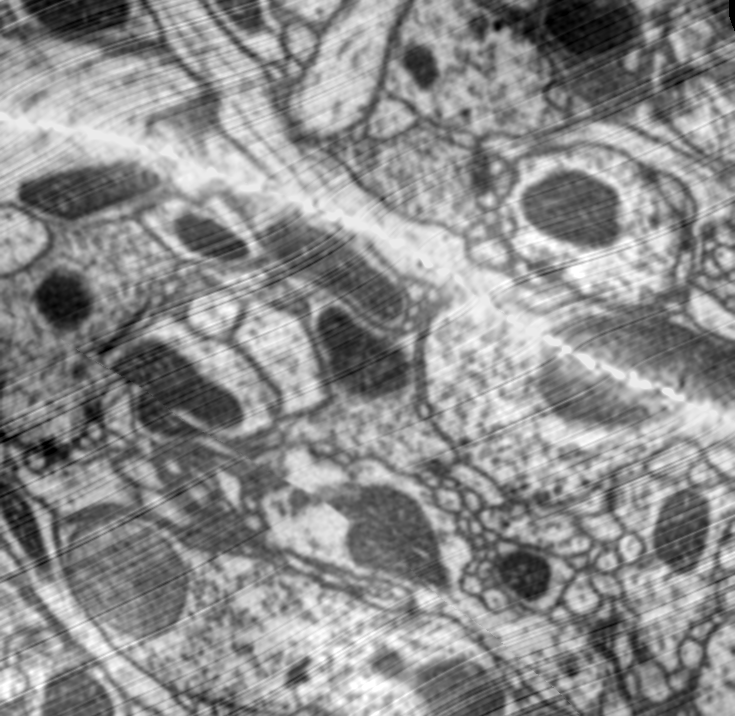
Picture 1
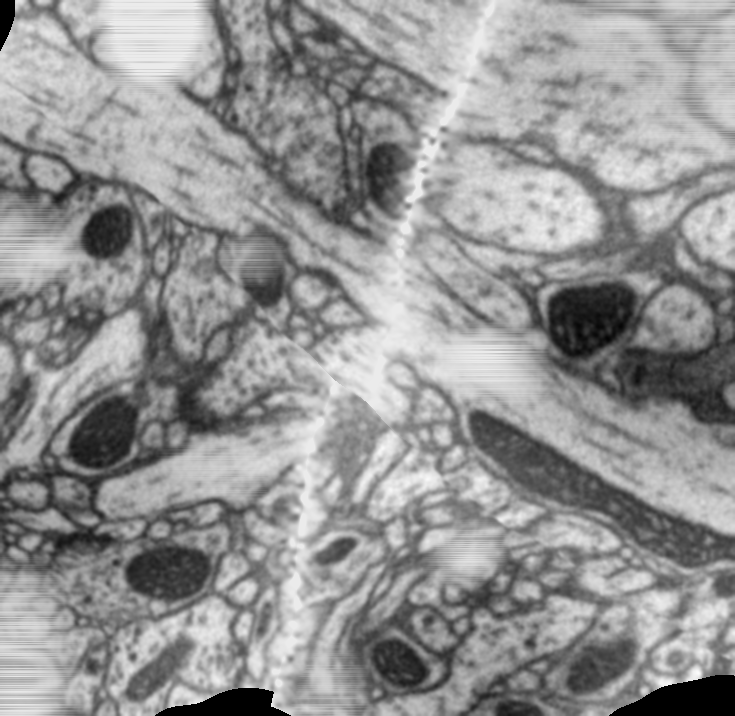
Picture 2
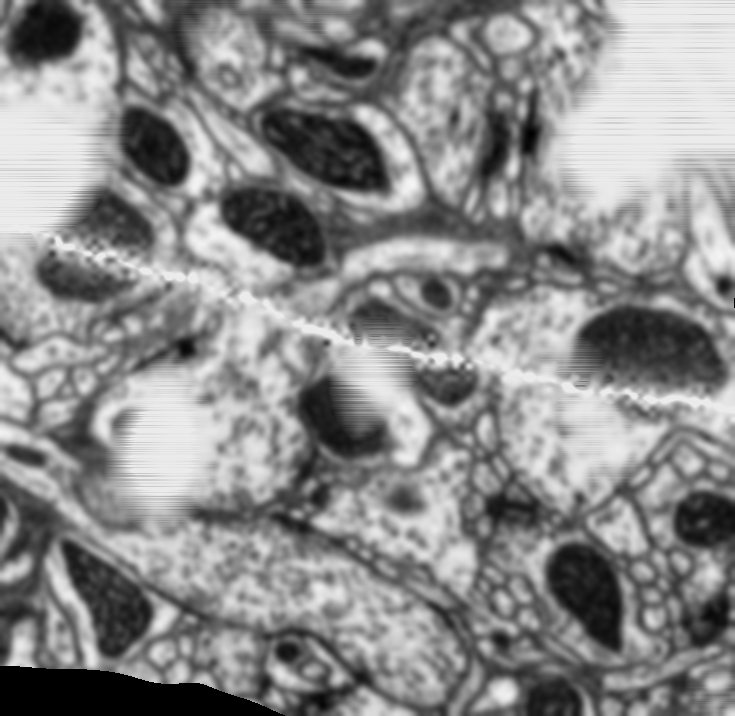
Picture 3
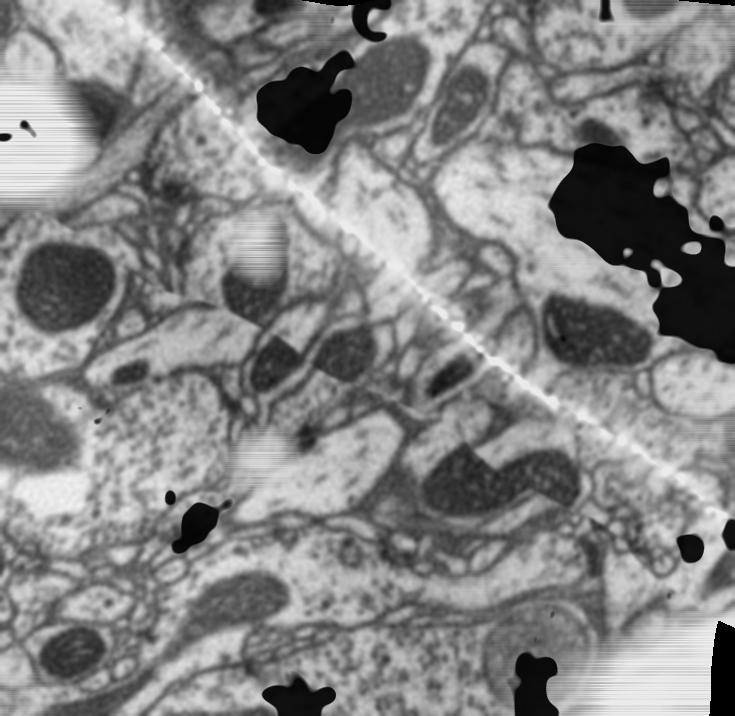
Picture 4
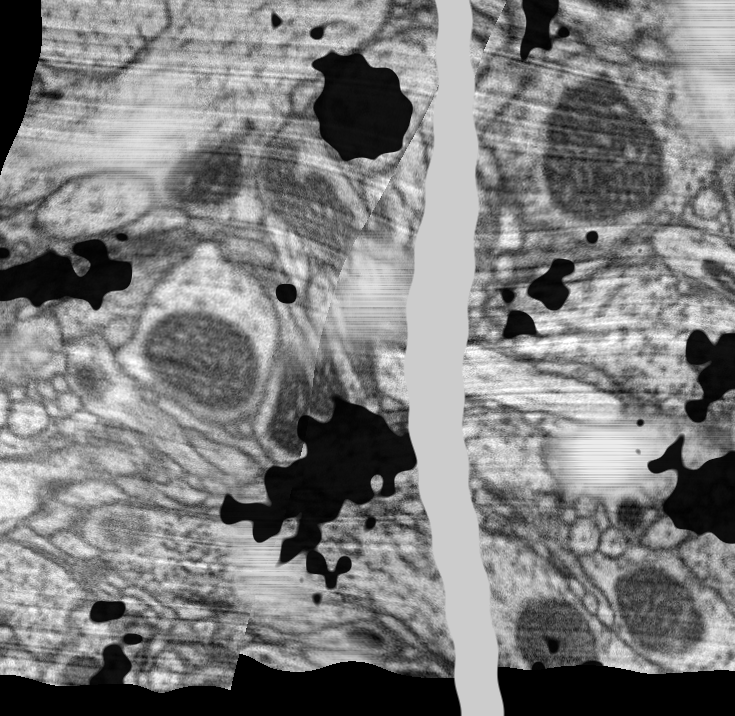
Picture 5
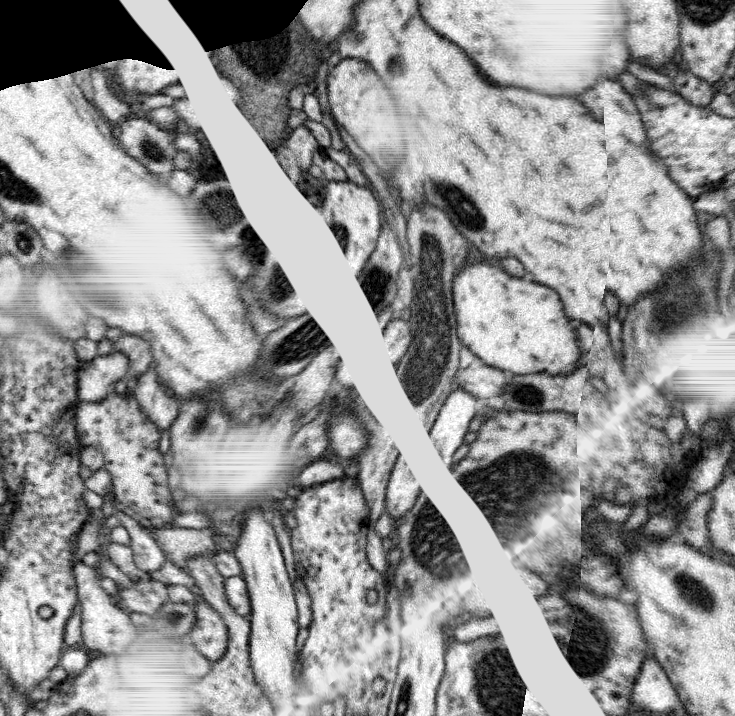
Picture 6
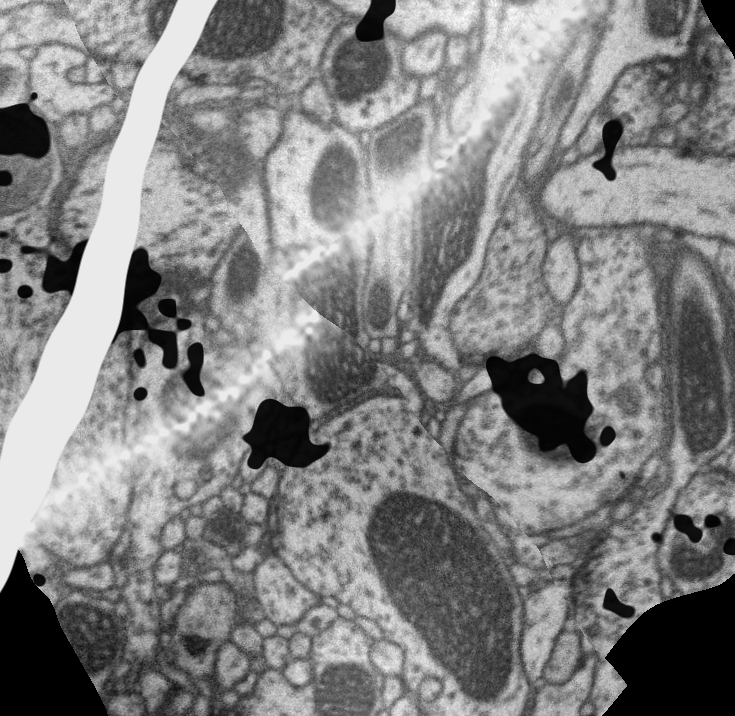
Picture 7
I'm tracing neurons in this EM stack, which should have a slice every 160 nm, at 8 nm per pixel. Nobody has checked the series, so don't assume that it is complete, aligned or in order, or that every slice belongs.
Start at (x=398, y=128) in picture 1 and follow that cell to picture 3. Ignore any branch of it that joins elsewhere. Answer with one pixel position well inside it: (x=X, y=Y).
(x=505, y=33)

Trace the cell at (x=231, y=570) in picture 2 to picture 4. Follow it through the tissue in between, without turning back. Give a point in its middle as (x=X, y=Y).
(x=12, y=669)

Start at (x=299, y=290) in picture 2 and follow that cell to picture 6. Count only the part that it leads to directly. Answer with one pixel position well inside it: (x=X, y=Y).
(x=453, y=418)

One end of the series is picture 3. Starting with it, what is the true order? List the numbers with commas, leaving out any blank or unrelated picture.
3, 7, 1, 4, 5, 6, 2

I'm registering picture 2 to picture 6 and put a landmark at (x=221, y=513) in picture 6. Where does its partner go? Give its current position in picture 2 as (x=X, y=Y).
(x=391, y=453)

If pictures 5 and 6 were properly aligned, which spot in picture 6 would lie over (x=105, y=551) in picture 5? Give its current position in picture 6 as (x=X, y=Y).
(x=3, y=269)

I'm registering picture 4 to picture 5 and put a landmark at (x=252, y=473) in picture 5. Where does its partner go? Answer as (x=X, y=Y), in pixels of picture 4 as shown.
(x=432, y=560)

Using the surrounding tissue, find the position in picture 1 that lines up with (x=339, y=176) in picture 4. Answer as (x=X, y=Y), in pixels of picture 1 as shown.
(x=361, y=78)

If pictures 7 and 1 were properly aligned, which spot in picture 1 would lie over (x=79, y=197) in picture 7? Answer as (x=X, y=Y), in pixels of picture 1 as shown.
(x=175, y=523)

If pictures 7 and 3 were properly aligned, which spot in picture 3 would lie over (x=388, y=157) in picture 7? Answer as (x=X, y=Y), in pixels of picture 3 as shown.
(x=269, y=180)

